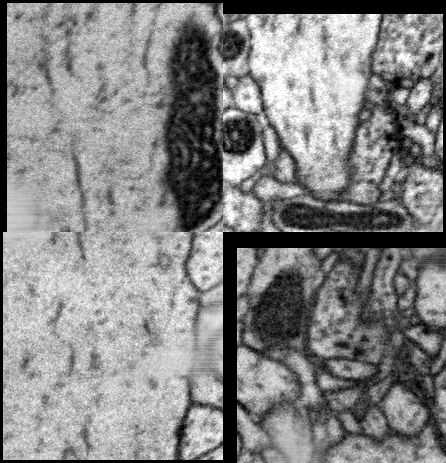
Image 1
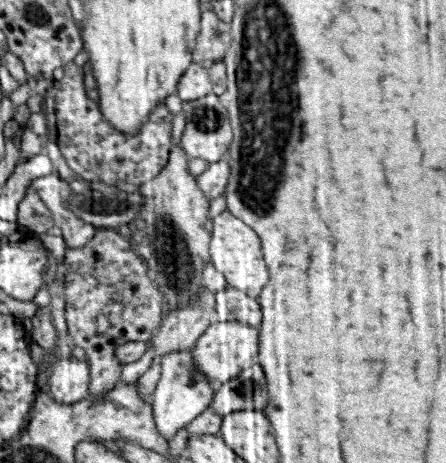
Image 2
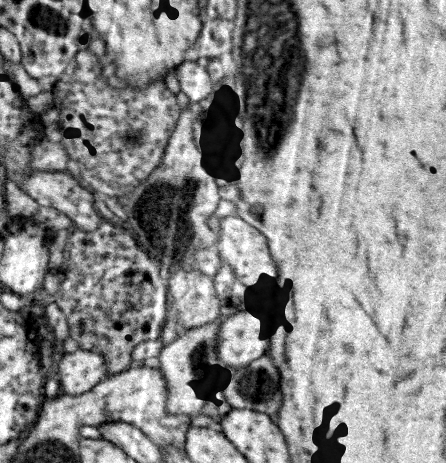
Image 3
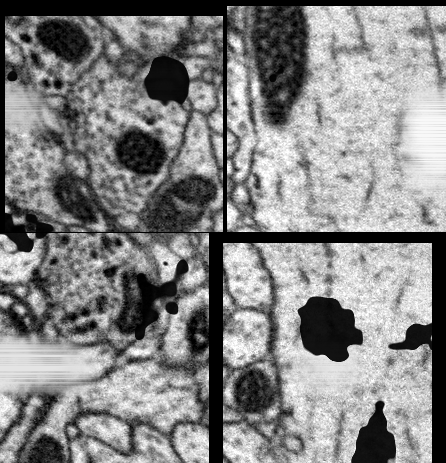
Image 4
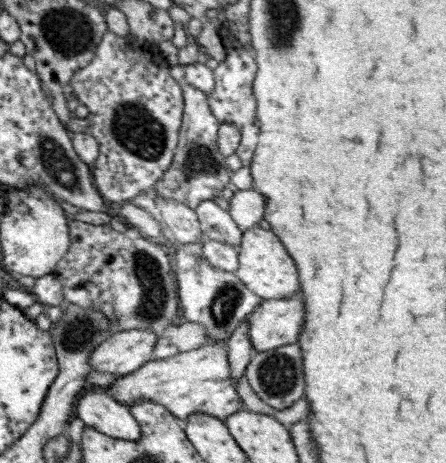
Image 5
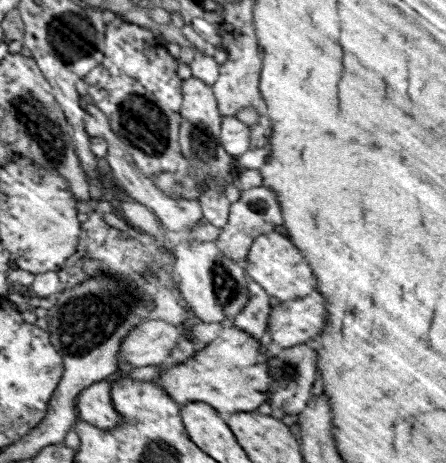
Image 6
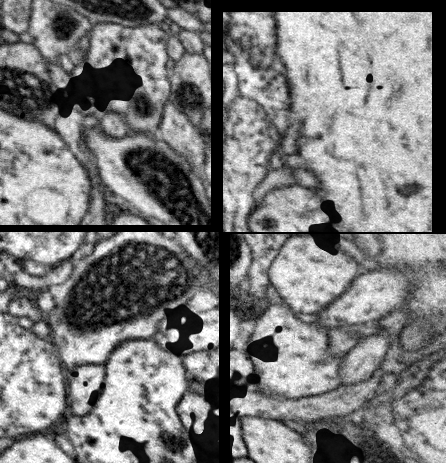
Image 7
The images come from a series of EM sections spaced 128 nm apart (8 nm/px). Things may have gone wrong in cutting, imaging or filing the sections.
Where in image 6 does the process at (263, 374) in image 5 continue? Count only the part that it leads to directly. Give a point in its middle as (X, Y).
(292, 372)

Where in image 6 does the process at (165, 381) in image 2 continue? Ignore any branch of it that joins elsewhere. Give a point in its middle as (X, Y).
(213, 286)

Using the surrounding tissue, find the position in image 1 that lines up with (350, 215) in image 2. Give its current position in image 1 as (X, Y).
(102, 217)

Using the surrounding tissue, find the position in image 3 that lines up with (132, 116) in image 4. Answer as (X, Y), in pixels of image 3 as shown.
(128, 100)

